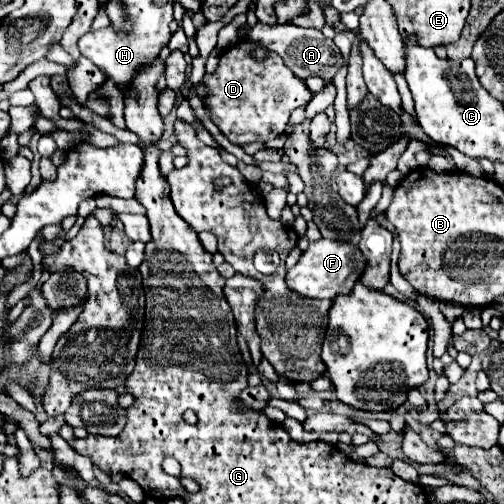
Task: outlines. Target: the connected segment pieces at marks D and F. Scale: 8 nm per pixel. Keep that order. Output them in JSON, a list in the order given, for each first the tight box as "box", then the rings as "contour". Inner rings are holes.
[{"box":[202,42,312,146],"contour":[[[244,42],[224,50],[216,72],[202,78],[202,84],[206,86],[204,104],[210,110],[212,122],[232,144],[238,146],[266,142],[284,134],[292,110],[306,106],[312,100],[306,82],[290,72],[278,54],[270,54],[264,62],[256,62],[248,56],[248,50],[252,50],[252,46]]]},{"box":[286,240,366,298],"contour":[[[318,240],[308,246],[306,252],[302,252],[298,264],[288,270],[286,284],[308,298],[336,298],[340,294],[350,294],[358,278],[362,276],[366,268],[366,258],[360,252],[358,246],[352,246],[348,242],[340,240]]]}]

